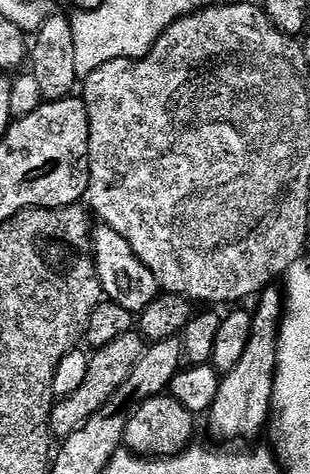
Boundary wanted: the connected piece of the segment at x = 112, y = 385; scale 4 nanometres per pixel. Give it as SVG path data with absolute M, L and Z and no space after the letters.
M131 332L118 337L117 340L112 340L112 344L93 351L90 354L88 374L84 376L84 384L80 384L80 388L76 388L72 396L59 398L53 403L48 425L49 433L55 439L64 440L73 430L80 429L96 412L100 412L100 408L104 408L104 404L110 402L111 396L120 388L120 384L128 380L132 368L136 368L136 364L142 358L143 349L142 335Z

